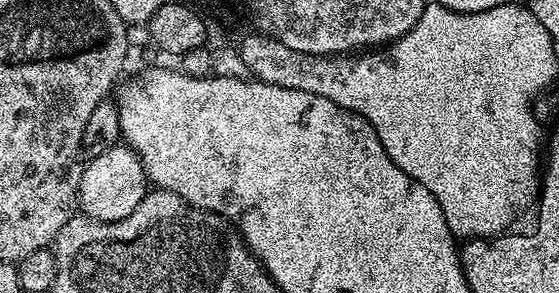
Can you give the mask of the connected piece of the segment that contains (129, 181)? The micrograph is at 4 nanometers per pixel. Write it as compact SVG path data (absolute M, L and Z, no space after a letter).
M117 145L85 162L78 207L83 214L103 223L122 221L122 217L130 217L130 213L138 209L138 201L142 201L149 190L148 175L139 155L127 145Z

